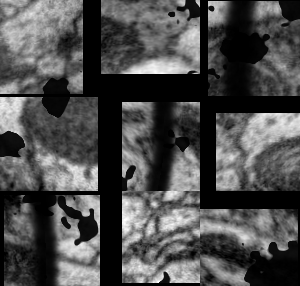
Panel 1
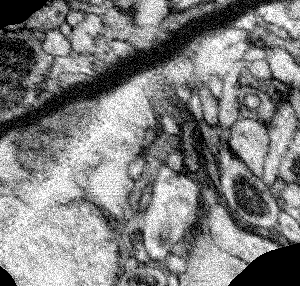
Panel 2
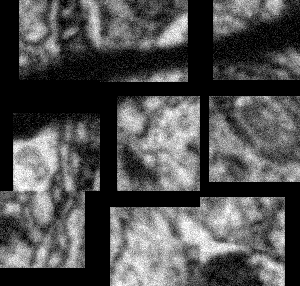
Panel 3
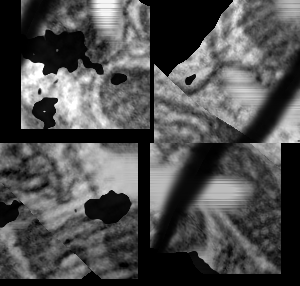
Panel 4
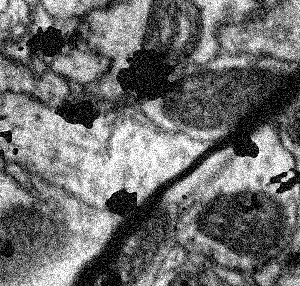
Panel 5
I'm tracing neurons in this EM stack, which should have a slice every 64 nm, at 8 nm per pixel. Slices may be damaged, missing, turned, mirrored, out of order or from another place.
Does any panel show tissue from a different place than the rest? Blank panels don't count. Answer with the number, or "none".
2

